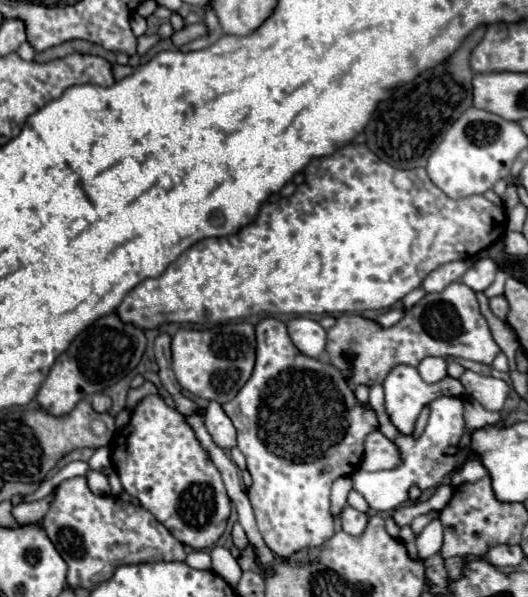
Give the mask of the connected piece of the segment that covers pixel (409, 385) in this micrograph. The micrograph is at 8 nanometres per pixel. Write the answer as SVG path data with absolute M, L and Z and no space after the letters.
M397 364L397 368L393 368L389 372L389 376L383 382L383 390L385 390L385 408L387 408L387 414L391 416L391 422L399 428L401 434L413 434L415 420L417 420L421 408L427 402L433 402L435 398L439 398L443 394L445 396L465 396L465 390L463 390L459 380L445 378L443 382L437 382L437 384L425 384L421 380L417 368L407 366L407 364Z

